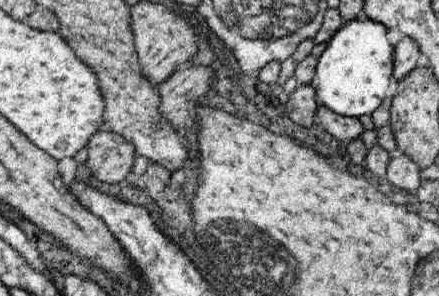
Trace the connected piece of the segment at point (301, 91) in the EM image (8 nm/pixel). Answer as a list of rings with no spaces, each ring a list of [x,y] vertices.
[[[309,84],[297,85],[285,104],[289,119],[306,128],[312,124],[316,106],[314,89]]]

